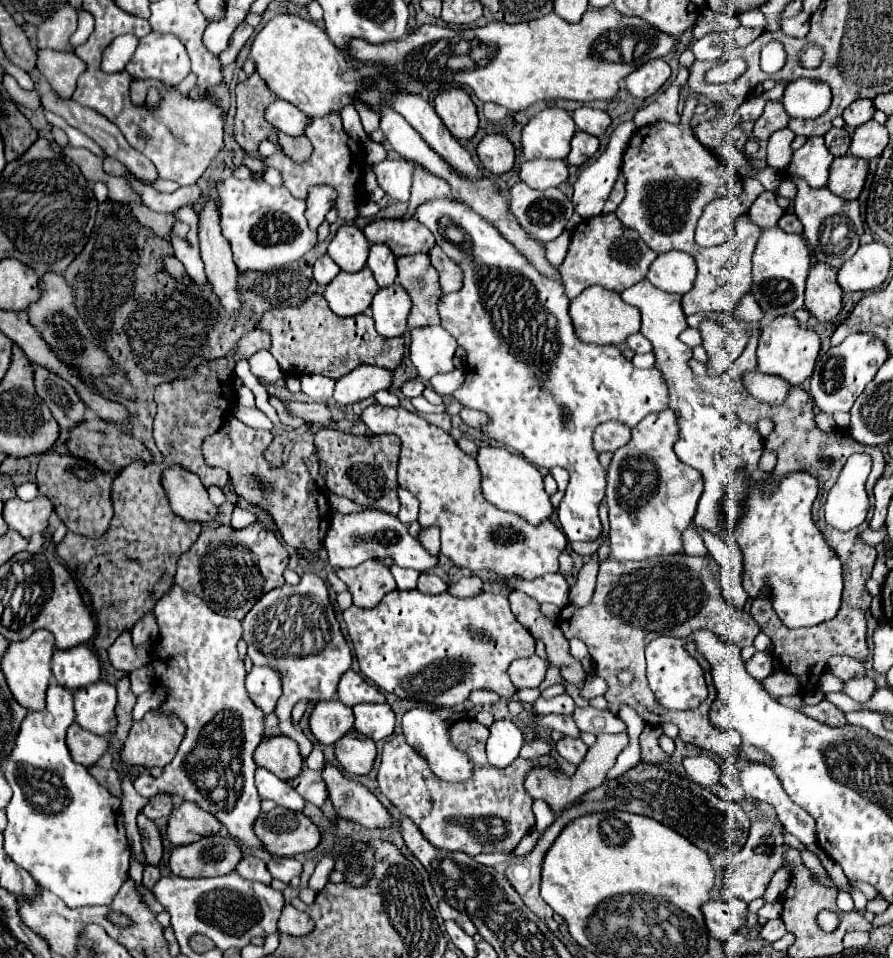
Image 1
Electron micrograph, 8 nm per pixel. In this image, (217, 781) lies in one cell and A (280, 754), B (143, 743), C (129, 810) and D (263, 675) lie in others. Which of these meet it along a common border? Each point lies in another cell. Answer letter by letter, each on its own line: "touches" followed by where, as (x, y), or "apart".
A: touches (254, 752)
B: touches (182, 738)
C: touches (138, 792)
D: touches (250, 697)

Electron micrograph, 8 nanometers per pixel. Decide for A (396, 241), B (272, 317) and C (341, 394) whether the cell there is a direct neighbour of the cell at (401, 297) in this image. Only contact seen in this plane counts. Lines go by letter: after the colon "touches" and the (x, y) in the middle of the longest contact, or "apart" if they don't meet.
A: apart
B: touches (378, 332)
C: apart

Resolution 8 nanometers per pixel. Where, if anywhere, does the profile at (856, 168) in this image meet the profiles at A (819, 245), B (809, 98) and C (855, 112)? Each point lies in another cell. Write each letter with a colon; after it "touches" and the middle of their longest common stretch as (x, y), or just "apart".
A: touches (838, 195)
B: apart
C: apart

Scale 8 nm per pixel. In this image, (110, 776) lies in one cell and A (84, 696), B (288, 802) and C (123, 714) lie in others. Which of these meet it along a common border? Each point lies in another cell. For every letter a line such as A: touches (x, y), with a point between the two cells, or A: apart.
A: apart
B: apart
C: apart

